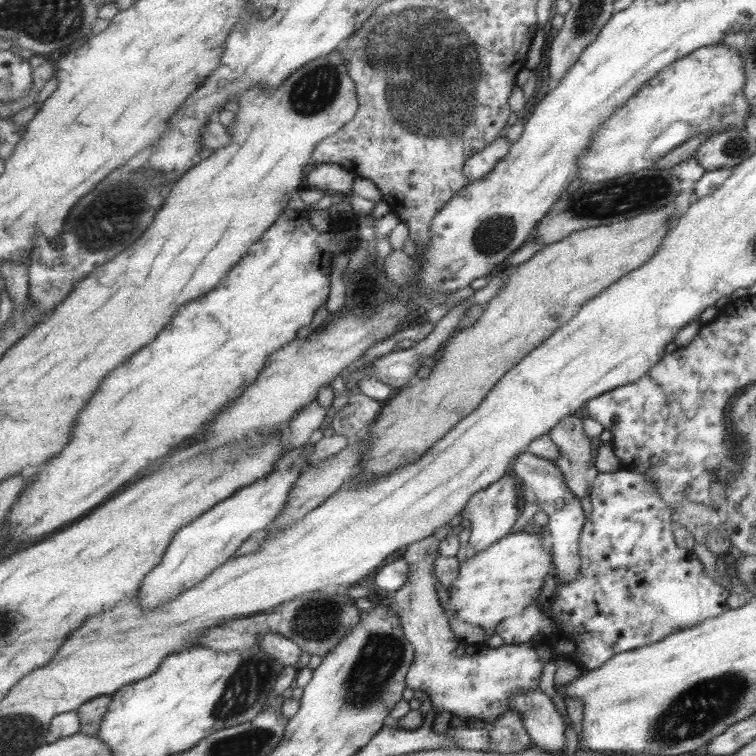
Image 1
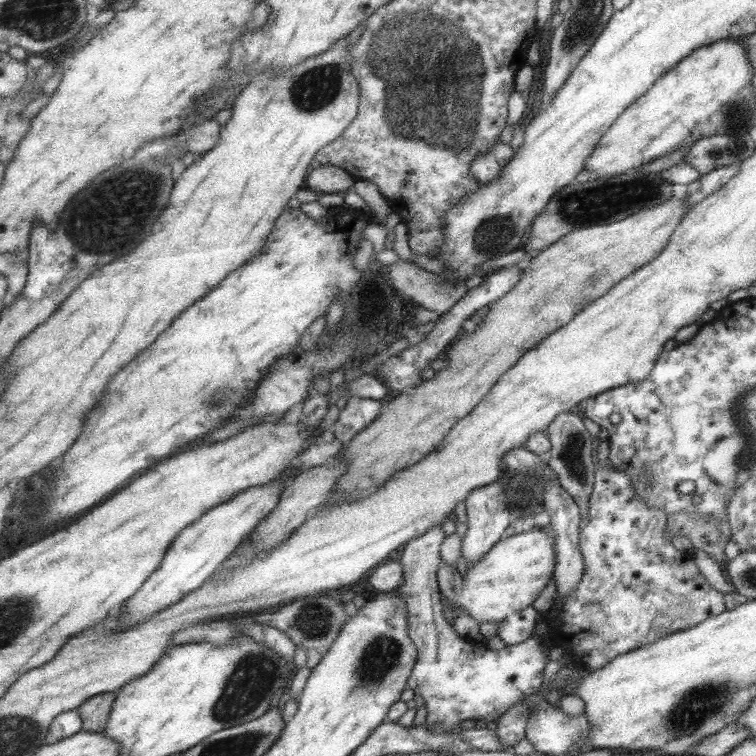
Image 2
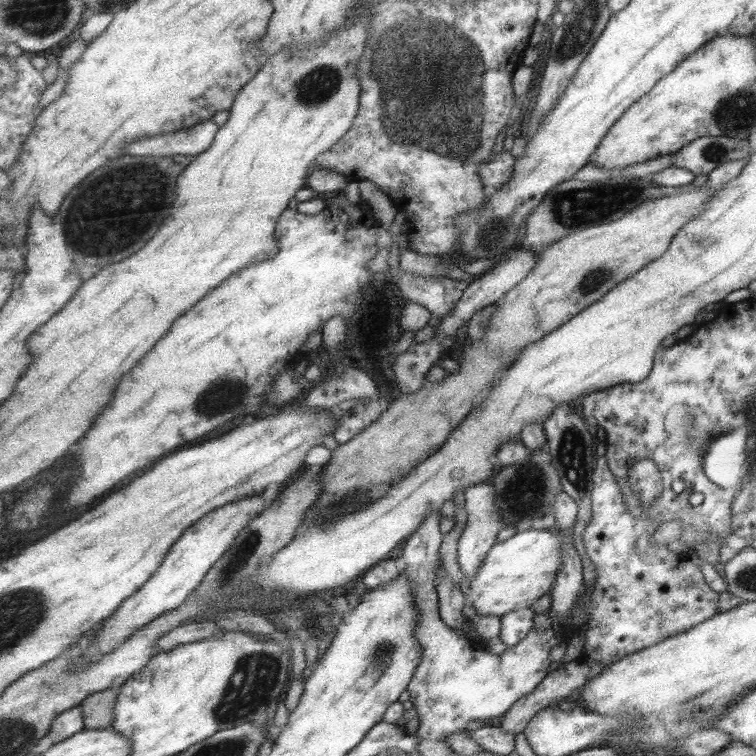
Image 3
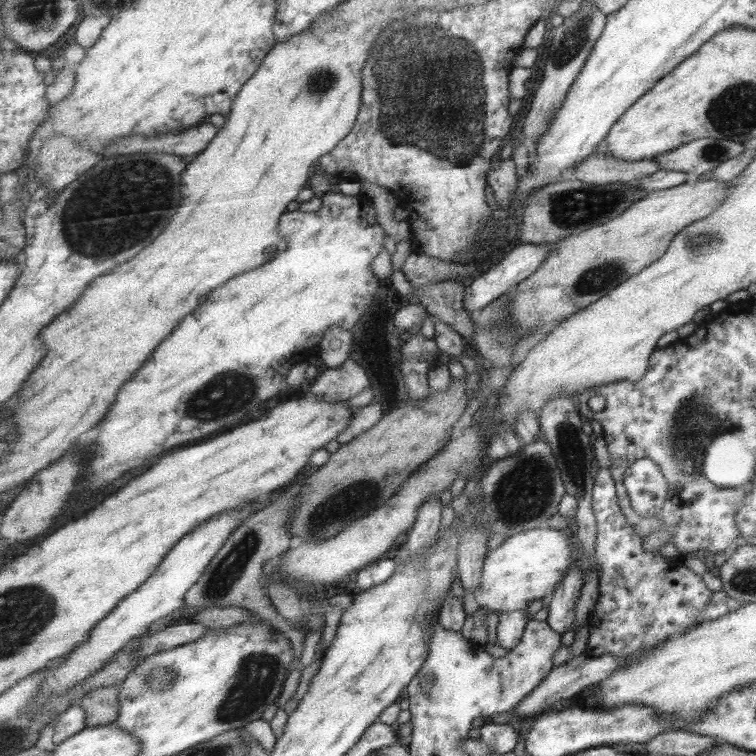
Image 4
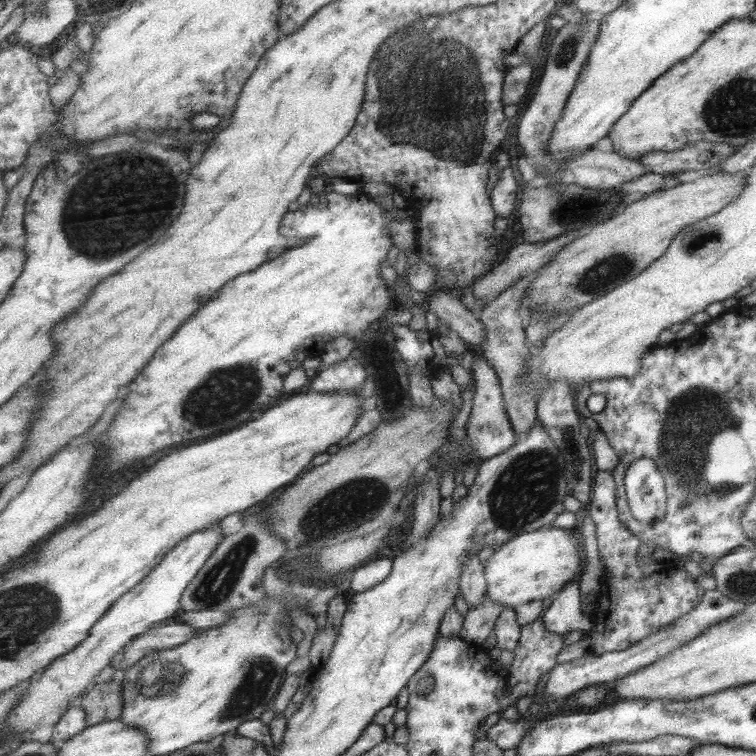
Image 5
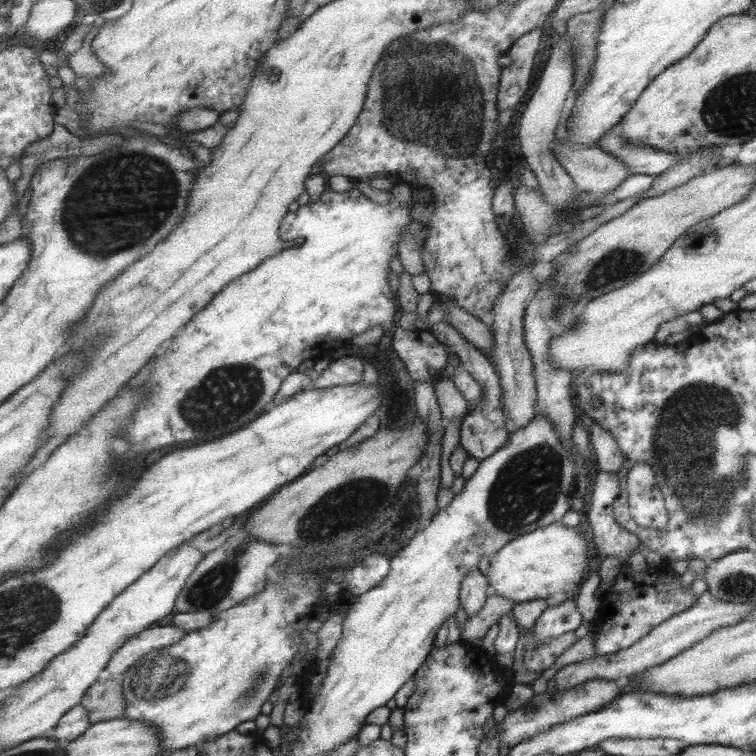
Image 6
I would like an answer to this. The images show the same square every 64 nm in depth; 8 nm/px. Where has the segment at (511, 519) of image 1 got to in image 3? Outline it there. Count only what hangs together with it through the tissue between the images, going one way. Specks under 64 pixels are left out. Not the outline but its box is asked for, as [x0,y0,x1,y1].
[456,484,501,582]

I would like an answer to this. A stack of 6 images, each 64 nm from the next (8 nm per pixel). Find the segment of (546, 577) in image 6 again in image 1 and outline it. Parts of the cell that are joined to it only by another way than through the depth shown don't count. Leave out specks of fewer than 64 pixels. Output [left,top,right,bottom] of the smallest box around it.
[447,532,550,630]

